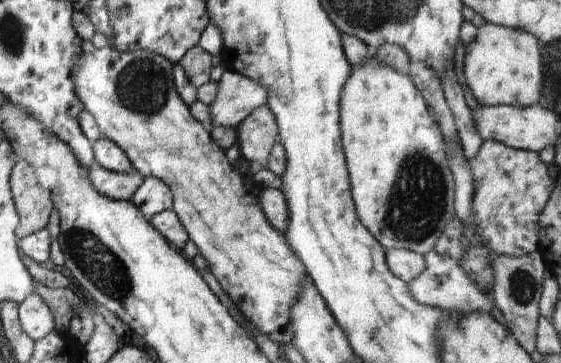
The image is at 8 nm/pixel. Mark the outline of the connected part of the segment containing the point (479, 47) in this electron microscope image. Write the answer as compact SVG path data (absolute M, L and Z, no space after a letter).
M486 22L477 25L472 43L465 48L463 74L479 106L528 107L540 102L545 77L542 63L543 50L536 36L526 30Z

